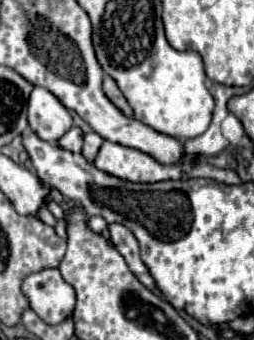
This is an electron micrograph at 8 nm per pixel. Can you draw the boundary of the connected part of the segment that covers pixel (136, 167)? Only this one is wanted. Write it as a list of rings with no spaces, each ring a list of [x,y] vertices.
[[[104,140],[94,166],[110,176],[128,180],[128,182],[162,182],[162,180],[180,180],[182,166],[180,164],[160,164],[150,154],[112,144]]]

